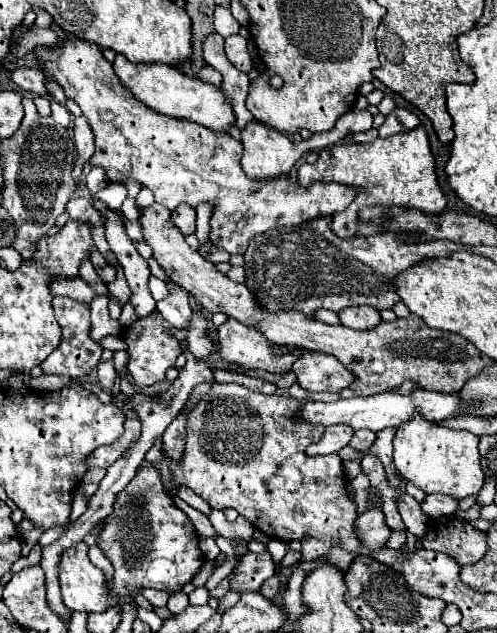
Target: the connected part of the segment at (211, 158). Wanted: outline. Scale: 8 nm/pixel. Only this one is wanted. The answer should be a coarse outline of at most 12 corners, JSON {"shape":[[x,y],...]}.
{"shape":[[98,45],[38,47],[96,137],[90,165],[166,209],[212,201],[212,243],[344,211],[348,185],[250,179],[242,143],[152,113]]}

